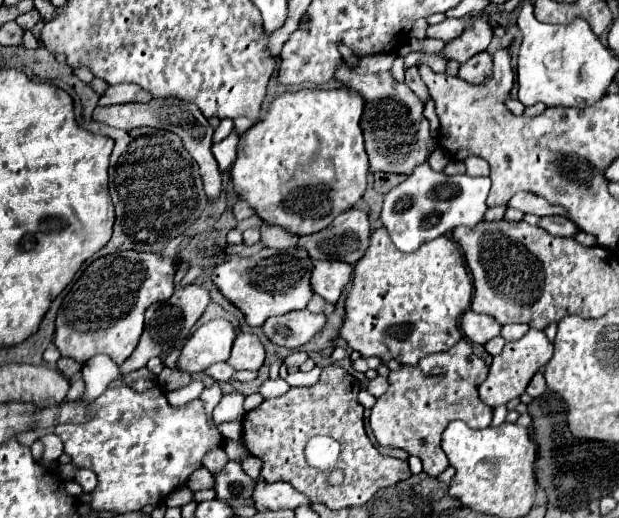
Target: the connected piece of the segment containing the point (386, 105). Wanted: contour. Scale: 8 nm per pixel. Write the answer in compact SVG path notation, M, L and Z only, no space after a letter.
M376 53L358 57L358 63L354 67L342 61L334 73L334 79L338 79L340 83L344 83L346 89L356 91L364 99L360 127L364 133L370 169L410 175L414 167L426 161L428 149L432 145L432 135L428 129L428 121L422 115L424 103L420 101L420 97L406 83L398 83L390 75L394 59L396 59L394 53Z

